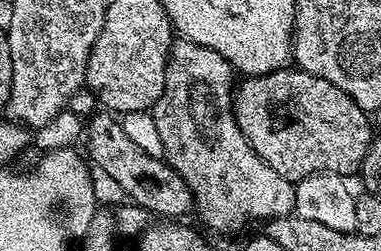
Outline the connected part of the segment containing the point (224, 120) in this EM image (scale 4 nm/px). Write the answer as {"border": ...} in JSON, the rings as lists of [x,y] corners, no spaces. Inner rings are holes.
{"border":[[[186,40],[172,41],[165,88],[153,107],[155,134],[163,145],[162,157],[182,176],[197,210],[199,206],[200,220],[219,234],[235,234],[250,222],[266,224],[273,218],[286,218],[295,209],[294,185],[285,176],[269,168],[261,156],[257,156],[237,124],[233,105],[236,78],[236,71],[228,64],[227,58],[221,56],[221,52]]]}

